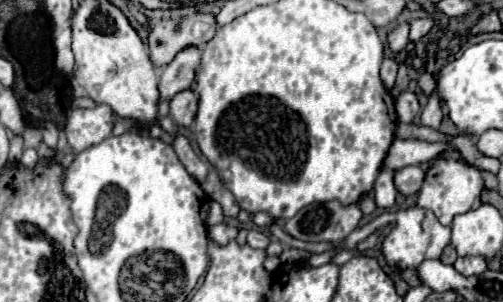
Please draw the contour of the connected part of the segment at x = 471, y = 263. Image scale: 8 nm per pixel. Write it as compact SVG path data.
M464 256L464 258L458 258L454 262L454 268L464 276L482 274L486 270L486 260L480 258L480 256Z

